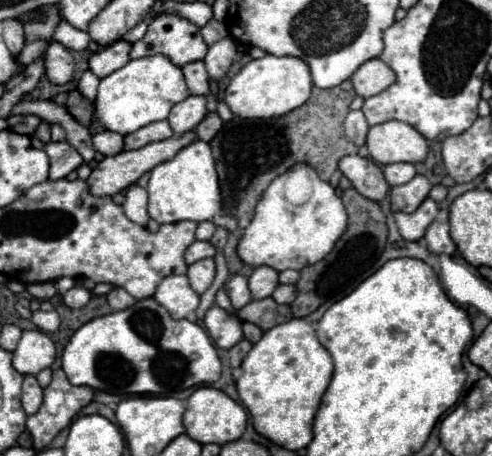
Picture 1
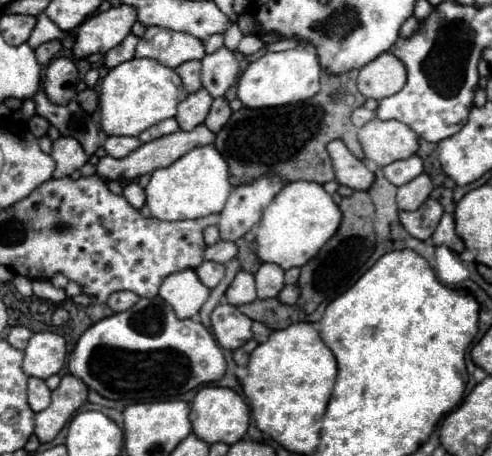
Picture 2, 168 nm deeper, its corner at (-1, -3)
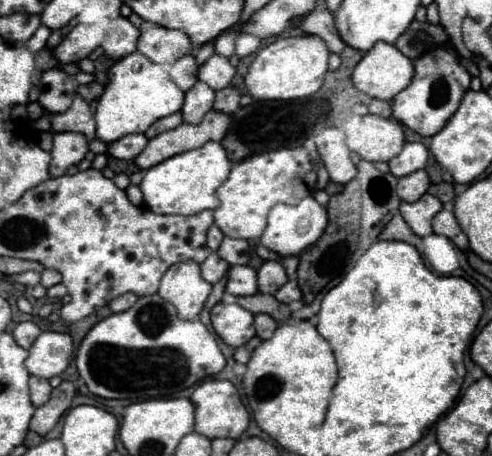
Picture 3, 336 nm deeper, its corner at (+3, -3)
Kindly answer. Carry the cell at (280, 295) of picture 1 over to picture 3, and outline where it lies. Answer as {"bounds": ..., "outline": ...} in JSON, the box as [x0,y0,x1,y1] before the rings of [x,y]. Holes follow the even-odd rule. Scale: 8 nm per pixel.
{"bounds":[275,280,301,304],"outline":[[[289,280],[285,286],[281,286],[281,288],[277,290],[275,298],[279,298],[279,302],[283,302],[283,304],[289,304],[289,302],[293,302],[293,300],[301,300],[301,290],[299,290],[297,282],[291,282],[291,280]]]}

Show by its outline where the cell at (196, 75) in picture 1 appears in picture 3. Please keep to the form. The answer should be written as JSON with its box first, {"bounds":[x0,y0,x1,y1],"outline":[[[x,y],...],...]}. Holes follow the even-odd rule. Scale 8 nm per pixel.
{"bounds":[169,54,199,92],"outline":[[[187,54],[187,56],[179,58],[179,60],[171,66],[169,76],[171,76],[171,80],[173,80],[183,92],[187,92],[187,90],[197,82],[197,70],[199,70],[199,66],[197,66],[197,62],[195,62],[195,56]]]}

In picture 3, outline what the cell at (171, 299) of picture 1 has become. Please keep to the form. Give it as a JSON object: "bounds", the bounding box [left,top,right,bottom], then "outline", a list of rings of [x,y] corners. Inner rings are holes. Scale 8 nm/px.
{"bounds":[159,262,211,320],"outline":[[[197,262],[173,264],[161,278],[159,296],[167,298],[177,308],[179,318],[193,320],[205,306],[211,292],[211,284],[201,278],[201,268]]]}

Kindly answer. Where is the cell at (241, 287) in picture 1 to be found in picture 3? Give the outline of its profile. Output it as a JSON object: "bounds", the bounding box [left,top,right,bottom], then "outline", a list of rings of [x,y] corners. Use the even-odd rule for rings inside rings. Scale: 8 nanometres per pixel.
{"bounds":[227,266,257,296],"outline":[[[231,266],[227,276],[227,292],[233,296],[257,294],[257,272],[251,266]]]}

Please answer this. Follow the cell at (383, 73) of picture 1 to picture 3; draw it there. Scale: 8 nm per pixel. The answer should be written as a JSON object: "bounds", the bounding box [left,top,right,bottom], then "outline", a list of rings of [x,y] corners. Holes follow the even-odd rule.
{"bounds":[353,42,413,100],"outline":[[[377,42],[353,70],[353,84],[379,100],[393,100],[413,80],[413,62],[387,42]]]}

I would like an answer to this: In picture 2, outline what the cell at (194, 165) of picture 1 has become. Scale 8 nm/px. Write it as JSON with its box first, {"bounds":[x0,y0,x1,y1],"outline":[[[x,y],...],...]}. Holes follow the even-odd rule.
{"bounds":[145,146,231,220],"outline":[[[199,146],[181,156],[175,164],[155,170],[145,188],[147,206],[153,218],[159,220],[195,220],[211,214],[219,214],[231,192],[227,162],[215,150],[215,146]]]}

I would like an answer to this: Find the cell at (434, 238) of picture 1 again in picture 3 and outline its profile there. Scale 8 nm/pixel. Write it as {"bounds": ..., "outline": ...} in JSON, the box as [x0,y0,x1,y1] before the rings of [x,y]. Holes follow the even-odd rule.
{"bounds":[433,210,467,250],"outline":[[[441,210],[433,218],[433,232],[451,238],[457,244],[457,248],[461,248],[461,250],[467,248],[467,234],[461,230],[461,226],[451,210]]]}

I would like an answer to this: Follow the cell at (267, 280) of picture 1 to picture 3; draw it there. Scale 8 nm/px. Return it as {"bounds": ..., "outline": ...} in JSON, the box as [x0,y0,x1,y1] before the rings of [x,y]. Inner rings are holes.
{"bounds":[257,260,287,294],"outline":[[[275,260],[273,262],[265,262],[259,268],[257,278],[259,278],[259,292],[263,292],[263,294],[275,294],[287,282],[285,268]]]}

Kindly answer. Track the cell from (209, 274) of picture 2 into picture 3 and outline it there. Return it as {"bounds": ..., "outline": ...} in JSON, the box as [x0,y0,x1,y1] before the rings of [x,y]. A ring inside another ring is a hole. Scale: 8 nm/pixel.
{"bounds":[201,252,229,284],"outline":[[[211,252],[209,258],[201,264],[201,274],[203,274],[203,278],[205,278],[209,284],[219,282],[219,280],[225,276],[227,270],[229,270],[227,262],[223,262],[223,258],[221,258],[217,252]]]}

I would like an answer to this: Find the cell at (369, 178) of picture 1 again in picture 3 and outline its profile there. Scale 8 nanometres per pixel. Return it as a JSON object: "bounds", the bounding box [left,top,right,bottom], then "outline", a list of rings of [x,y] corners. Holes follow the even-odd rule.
{"bounds":[315,128,357,184],"outline":[[[325,128],[315,136],[317,152],[329,172],[329,178],[337,184],[347,184],[355,178],[357,168],[351,160],[351,152],[345,144],[345,134],[341,128]]]}

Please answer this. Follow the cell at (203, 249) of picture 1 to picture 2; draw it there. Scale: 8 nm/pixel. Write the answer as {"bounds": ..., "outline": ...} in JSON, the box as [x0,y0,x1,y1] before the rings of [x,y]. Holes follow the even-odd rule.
{"bounds":[203,240,237,264],"outline":[[[219,240],[219,242],[213,244],[213,246],[205,246],[203,256],[205,256],[205,260],[213,260],[213,262],[225,264],[225,262],[229,262],[231,258],[237,256],[237,246],[235,246],[233,242],[223,242],[223,240]]]}

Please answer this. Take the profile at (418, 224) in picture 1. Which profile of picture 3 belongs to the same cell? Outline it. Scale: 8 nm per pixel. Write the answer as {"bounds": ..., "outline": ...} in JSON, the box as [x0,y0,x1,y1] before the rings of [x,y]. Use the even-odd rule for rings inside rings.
{"bounds":[399,194,443,236],"outline":[[[423,194],[423,198],[419,198],[417,202],[401,202],[399,210],[401,210],[405,222],[411,226],[411,230],[417,236],[427,236],[433,232],[431,222],[441,208],[443,208],[443,204],[439,198],[435,198],[431,194]]]}

